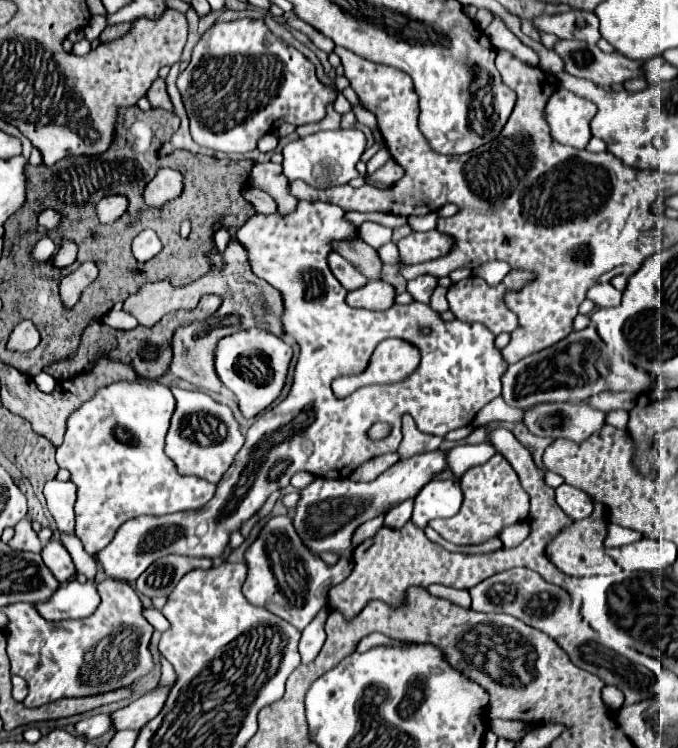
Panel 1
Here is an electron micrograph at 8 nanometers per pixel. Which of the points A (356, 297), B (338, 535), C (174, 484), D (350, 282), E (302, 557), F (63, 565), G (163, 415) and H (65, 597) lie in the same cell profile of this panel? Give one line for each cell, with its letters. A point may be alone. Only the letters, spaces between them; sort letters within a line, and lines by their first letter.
A
B
C G
D
E
F
H

